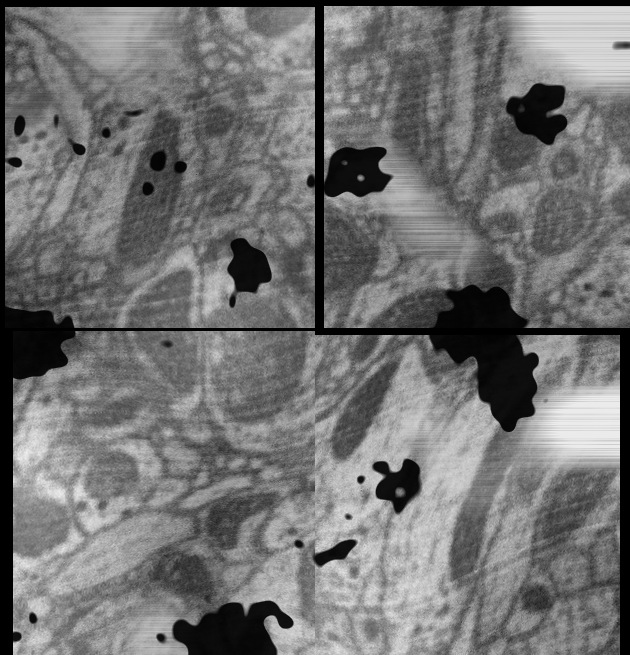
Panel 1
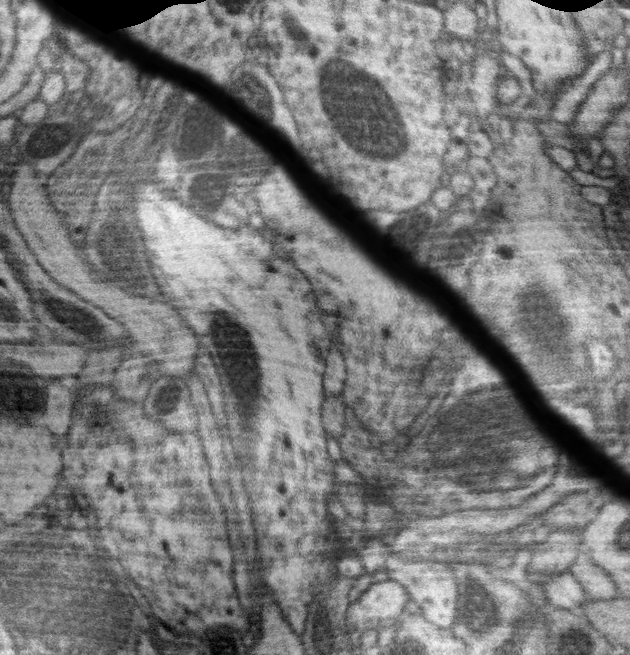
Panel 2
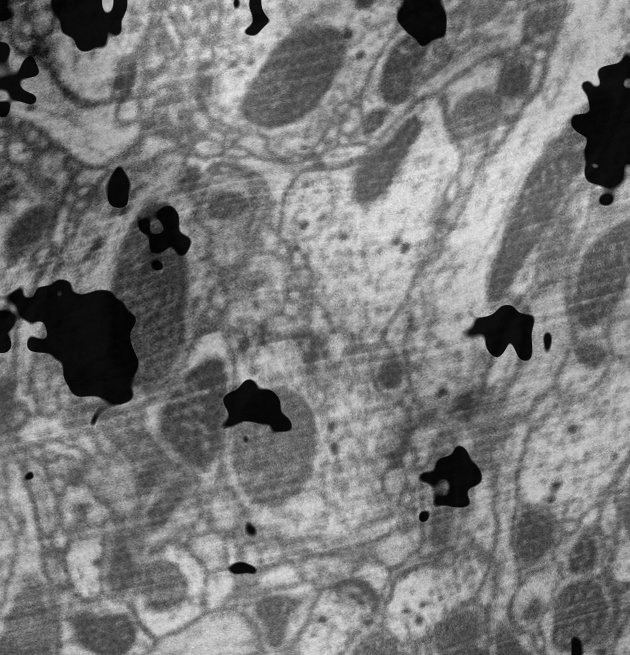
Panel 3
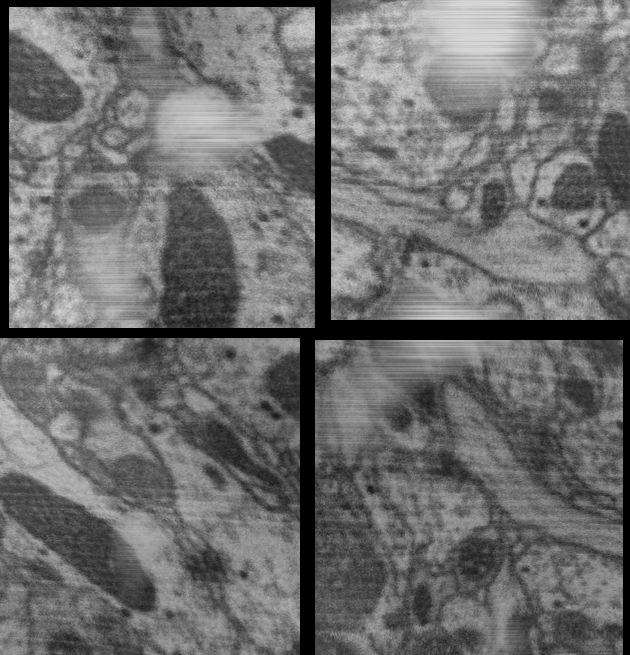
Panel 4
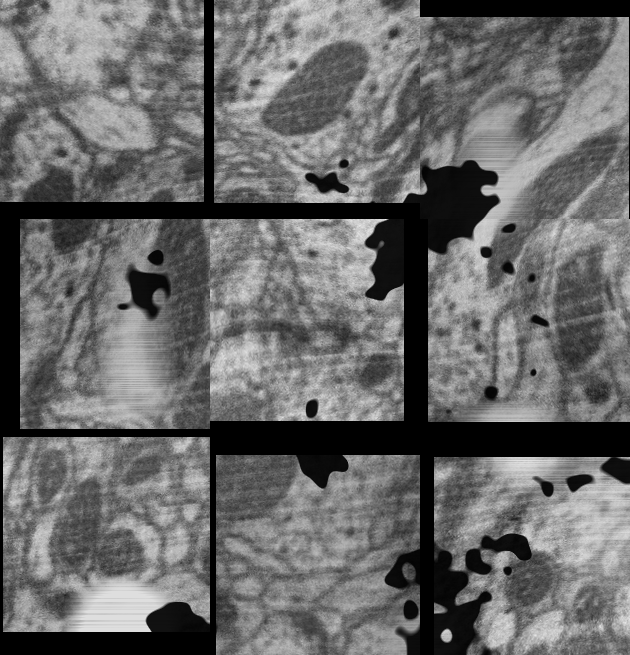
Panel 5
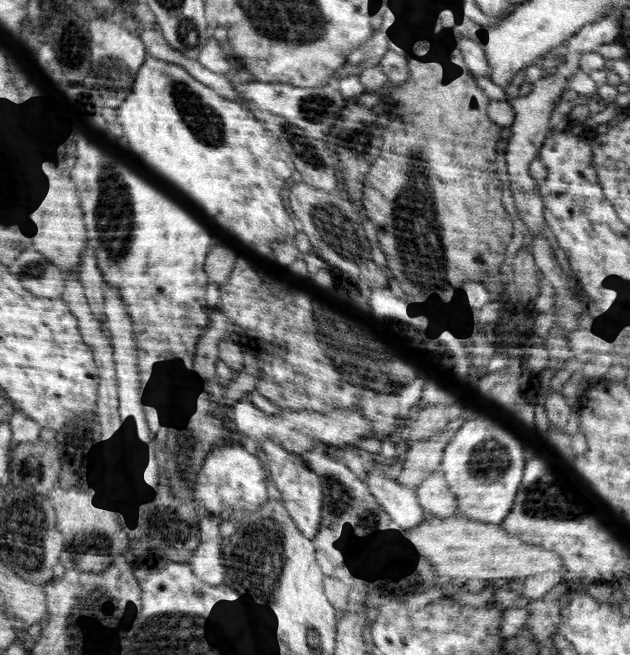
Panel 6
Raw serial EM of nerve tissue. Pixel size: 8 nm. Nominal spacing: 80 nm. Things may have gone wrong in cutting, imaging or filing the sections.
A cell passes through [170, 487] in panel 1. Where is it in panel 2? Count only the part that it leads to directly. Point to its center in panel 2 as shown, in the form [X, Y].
[598, 584]

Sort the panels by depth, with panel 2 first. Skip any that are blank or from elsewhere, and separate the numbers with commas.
2, 6, 1, 3, 5, 4

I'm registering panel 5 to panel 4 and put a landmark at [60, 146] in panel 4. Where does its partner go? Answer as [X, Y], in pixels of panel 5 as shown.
[284, 156]

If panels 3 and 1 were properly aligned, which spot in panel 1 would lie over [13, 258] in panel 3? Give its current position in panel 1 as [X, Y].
[40, 160]

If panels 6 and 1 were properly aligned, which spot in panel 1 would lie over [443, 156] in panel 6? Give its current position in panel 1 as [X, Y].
[143, 133]

